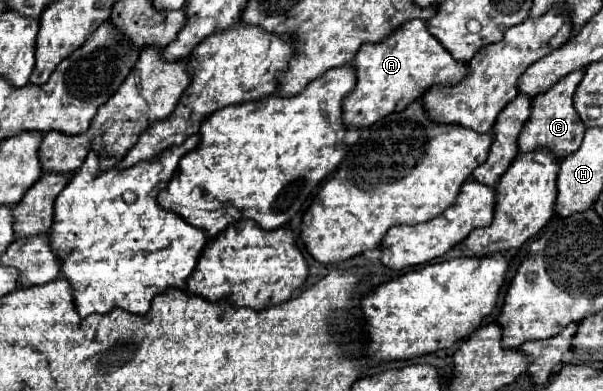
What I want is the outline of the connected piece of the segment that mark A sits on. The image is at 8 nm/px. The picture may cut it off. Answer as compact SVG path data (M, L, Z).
M419 18L405 22L405 26L377 44L363 44L353 64L357 68L357 86L353 94L345 98L345 124L359 128L371 126L383 116L407 108L433 84L457 84L469 72L467 64L455 60L429 32L427 22Z

